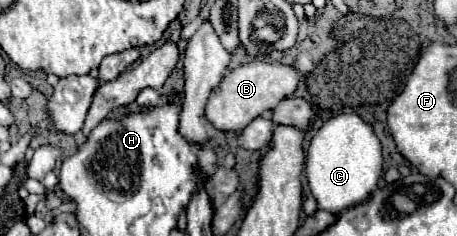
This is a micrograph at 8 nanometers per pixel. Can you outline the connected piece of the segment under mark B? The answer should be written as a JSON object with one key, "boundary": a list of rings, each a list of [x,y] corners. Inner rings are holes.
{"boundary":[[[251,60],[241,64],[239,68],[231,70],[221,84],[211,92],[205,108],[205,118],[219,130],[237,132],[243,130],[251,120],[261,116],[265,110],[275,108],[277,102],[291,96],[297,90],[299,74],[293,66],[281,62],[265,62],[265,60]]]}

